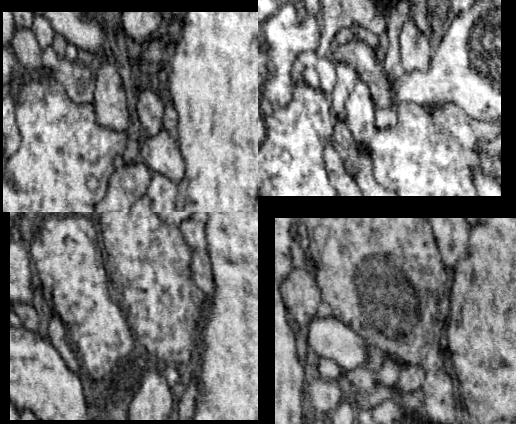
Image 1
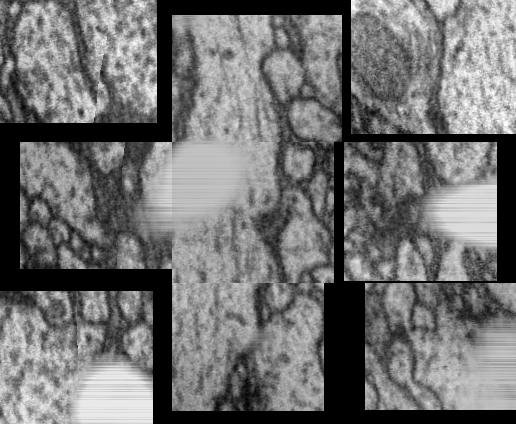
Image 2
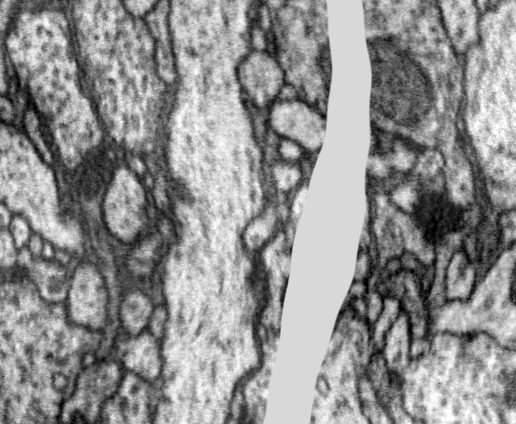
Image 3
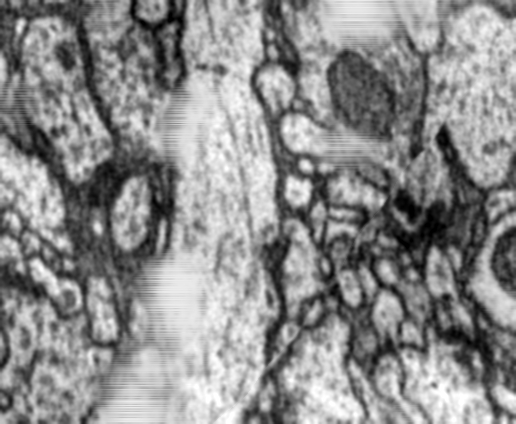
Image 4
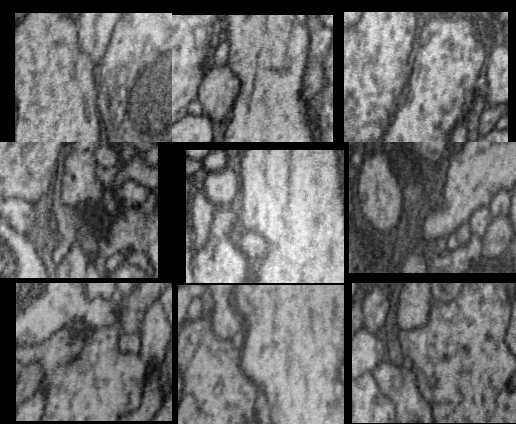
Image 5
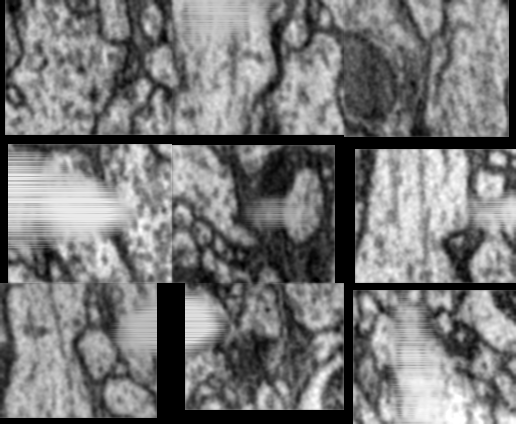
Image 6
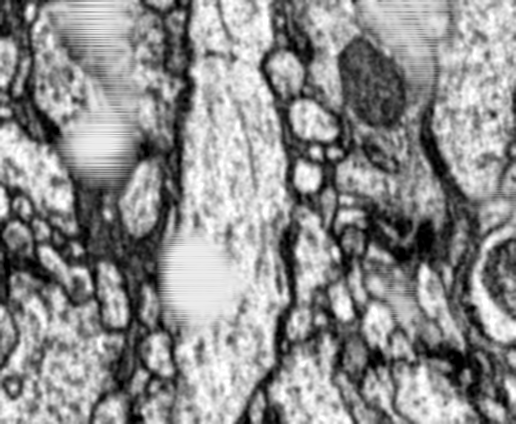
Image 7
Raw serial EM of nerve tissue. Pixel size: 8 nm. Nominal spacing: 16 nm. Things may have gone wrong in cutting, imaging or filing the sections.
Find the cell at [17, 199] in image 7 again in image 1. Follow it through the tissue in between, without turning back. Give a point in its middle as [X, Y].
[24, 18]

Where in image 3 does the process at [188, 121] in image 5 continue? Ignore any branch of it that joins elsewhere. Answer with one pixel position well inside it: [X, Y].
[298, 120]

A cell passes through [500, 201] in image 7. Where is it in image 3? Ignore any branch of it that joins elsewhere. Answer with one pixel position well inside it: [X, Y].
[513, 227]

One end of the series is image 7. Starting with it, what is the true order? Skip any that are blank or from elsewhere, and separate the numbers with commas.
7, 4, 2, 6, 5, 1, 3

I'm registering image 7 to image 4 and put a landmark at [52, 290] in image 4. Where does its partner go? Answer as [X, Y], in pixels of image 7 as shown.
[62, 277]

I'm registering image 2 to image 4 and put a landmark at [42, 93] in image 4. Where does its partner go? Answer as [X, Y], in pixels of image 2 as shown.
[36, 77]

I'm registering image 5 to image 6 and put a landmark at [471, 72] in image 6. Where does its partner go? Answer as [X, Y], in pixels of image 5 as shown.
[52, 90]

